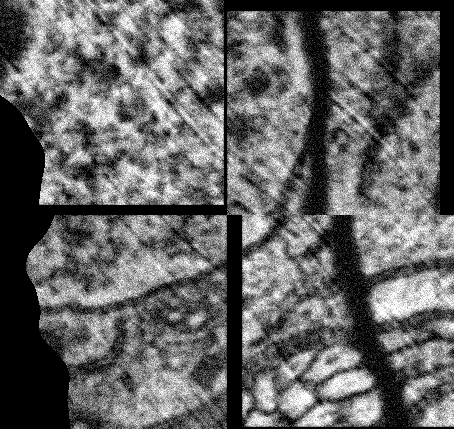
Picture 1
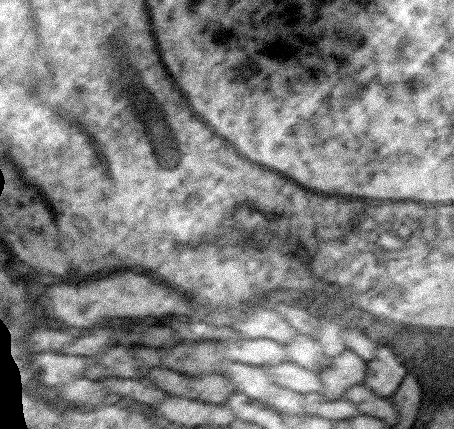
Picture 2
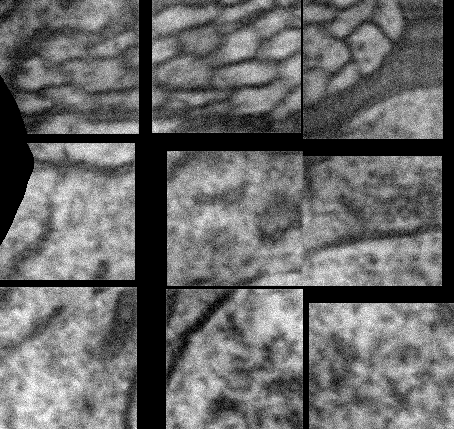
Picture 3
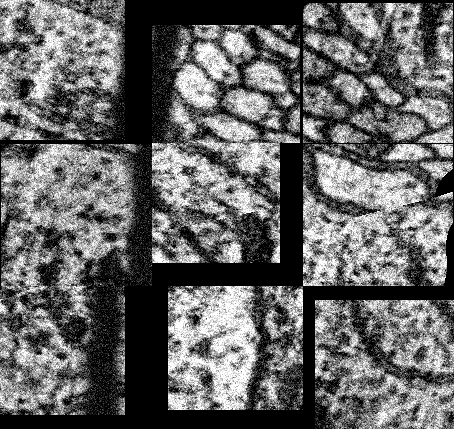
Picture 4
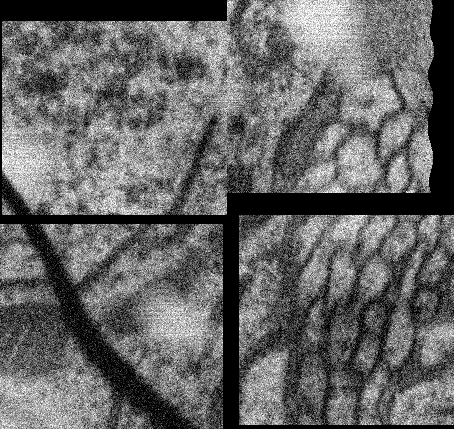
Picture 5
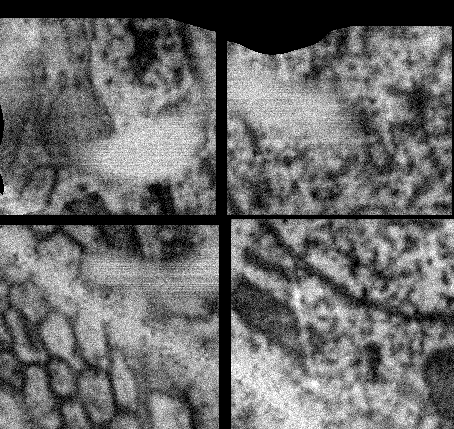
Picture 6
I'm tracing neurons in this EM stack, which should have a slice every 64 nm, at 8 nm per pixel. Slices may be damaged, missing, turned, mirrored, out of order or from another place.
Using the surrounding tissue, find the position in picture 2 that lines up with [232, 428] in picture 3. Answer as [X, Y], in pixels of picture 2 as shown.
[226, 12]

